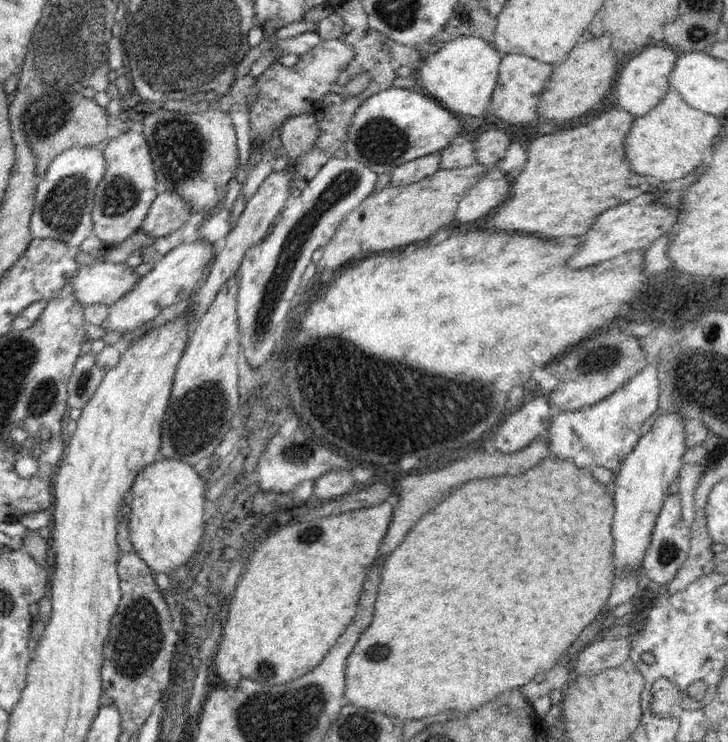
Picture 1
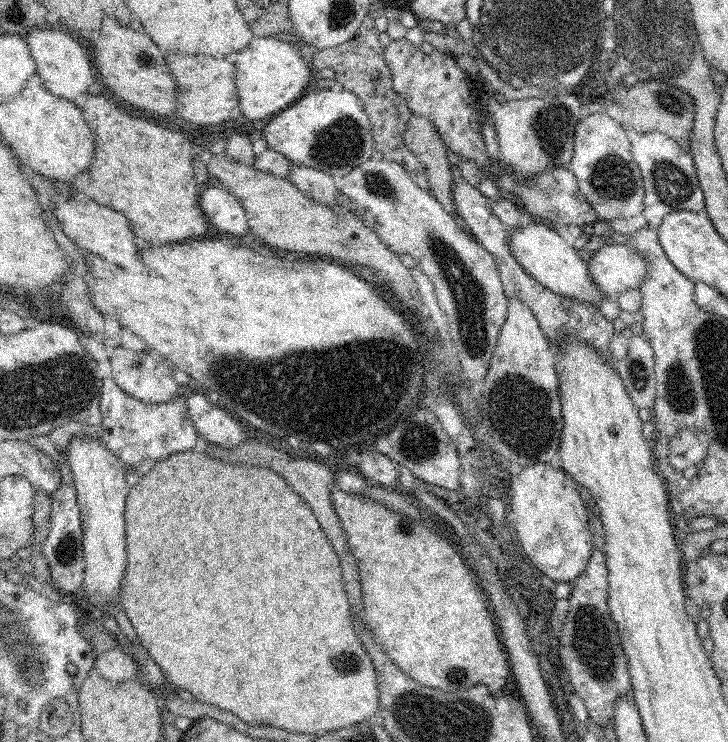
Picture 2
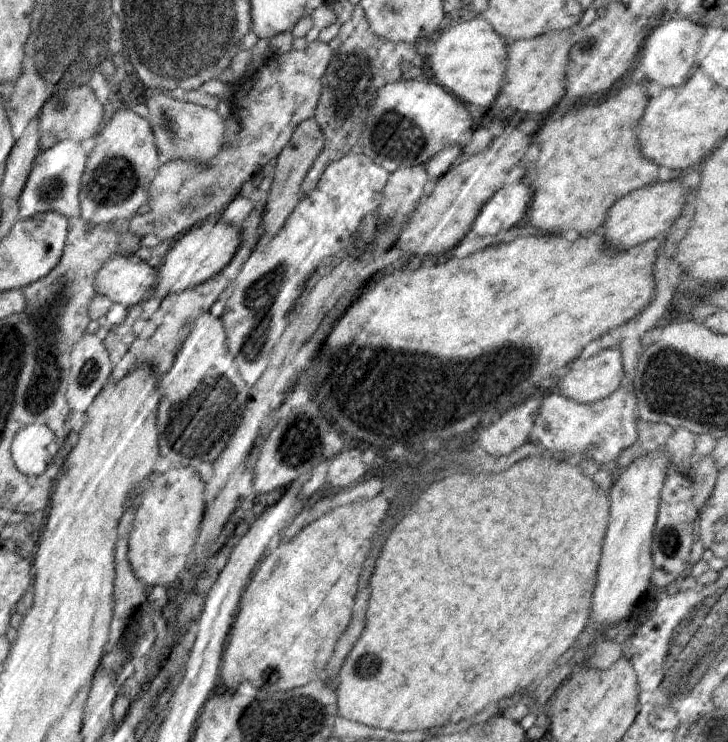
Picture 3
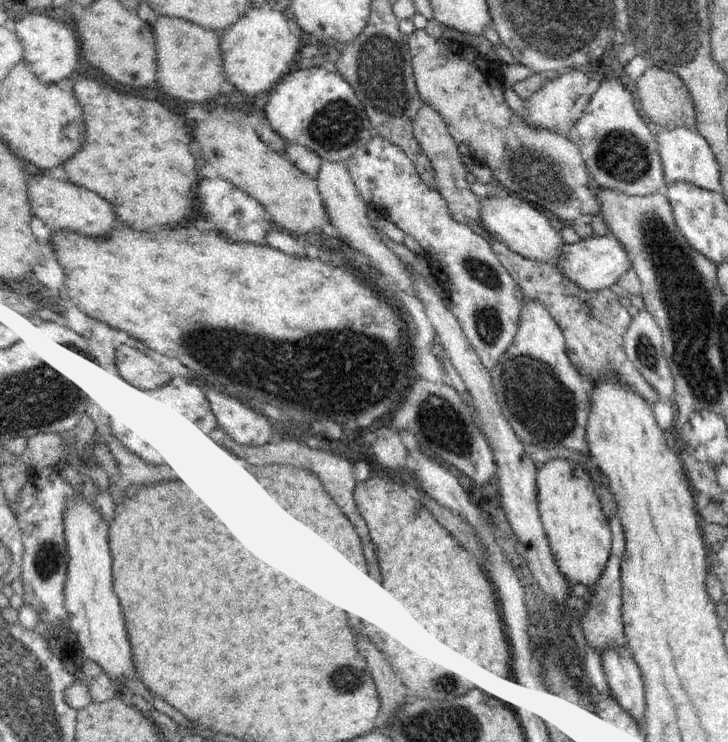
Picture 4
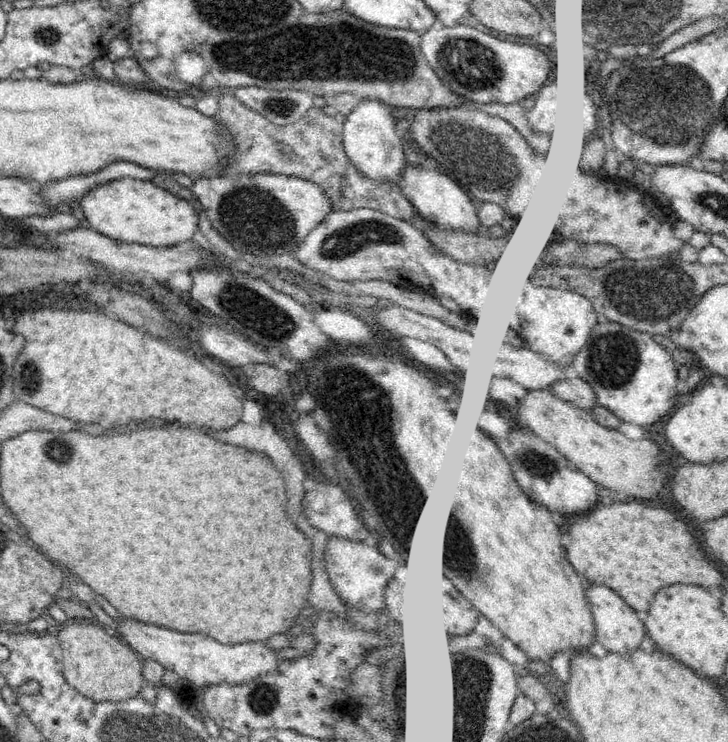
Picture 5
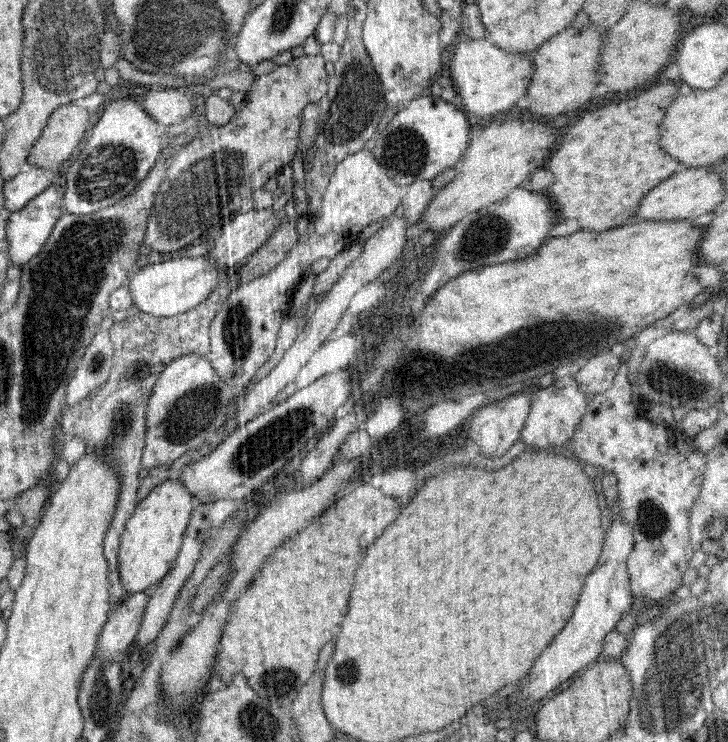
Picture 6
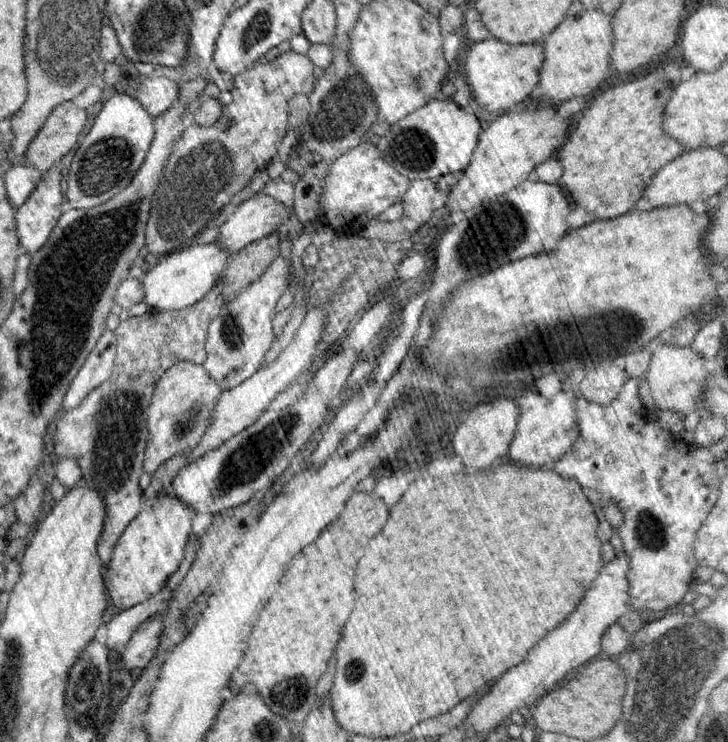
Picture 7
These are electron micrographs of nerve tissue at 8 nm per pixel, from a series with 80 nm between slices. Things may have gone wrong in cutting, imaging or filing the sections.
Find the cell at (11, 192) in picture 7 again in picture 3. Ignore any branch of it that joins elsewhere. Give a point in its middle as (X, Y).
(53, 185)

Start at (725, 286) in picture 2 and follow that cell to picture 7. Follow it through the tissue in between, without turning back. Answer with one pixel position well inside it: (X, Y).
(38, 218)

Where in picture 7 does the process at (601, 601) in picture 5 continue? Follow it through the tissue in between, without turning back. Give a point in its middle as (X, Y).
(697, 175)

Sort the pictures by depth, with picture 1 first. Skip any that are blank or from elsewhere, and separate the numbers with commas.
1, 2, 3, 4, 5, 6, 7

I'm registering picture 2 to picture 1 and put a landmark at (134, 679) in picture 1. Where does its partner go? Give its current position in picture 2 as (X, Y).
(600, 688)

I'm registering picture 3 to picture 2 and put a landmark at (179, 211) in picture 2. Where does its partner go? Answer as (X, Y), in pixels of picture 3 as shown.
(546, 204)

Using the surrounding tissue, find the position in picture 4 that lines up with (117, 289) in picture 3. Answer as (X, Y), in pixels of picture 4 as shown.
(616, 267)

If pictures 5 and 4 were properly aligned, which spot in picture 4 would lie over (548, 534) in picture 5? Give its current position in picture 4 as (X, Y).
(171, 239)

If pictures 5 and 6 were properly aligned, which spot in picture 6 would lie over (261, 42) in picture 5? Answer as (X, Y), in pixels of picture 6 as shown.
(29, 366)

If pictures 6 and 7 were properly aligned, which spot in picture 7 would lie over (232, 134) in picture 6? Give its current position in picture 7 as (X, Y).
(219, 130)

